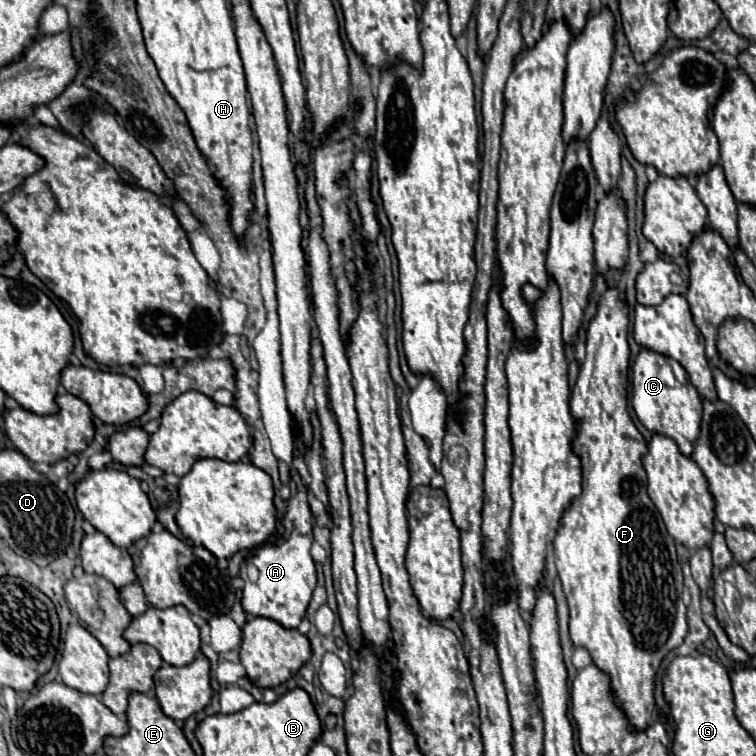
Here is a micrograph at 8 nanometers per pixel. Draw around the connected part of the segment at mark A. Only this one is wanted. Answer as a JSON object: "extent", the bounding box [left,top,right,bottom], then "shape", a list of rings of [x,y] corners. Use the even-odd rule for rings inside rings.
{"extent":[242,477,316,629],"shape":[[[294,477],[294,493],[288,499],[286,515],[282,519],[284,533],[278,541],[264,543],[256,553],[251,555],[247,562],[253,563],[255,580],[246,580],[242,591],[242,609],[254,617],[268,617],[280,623],[286,629],[294,629],[300,625],[306,607],[310,603],[312,591],[316,587],[316,567],[310,557],[312,545],[312,511],[306,497],[306,487]]]}

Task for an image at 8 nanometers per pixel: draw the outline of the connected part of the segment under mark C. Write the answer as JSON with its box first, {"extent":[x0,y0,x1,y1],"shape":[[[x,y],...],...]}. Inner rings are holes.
{"extent":[632,347,702,457],"shape":[[[642,347],[632,365],[632,407],[648,431],[672,437],[680,451],[690,457],[702,419],[702,399],[696,387],[690,385],[688,373],[678,361]]]}

